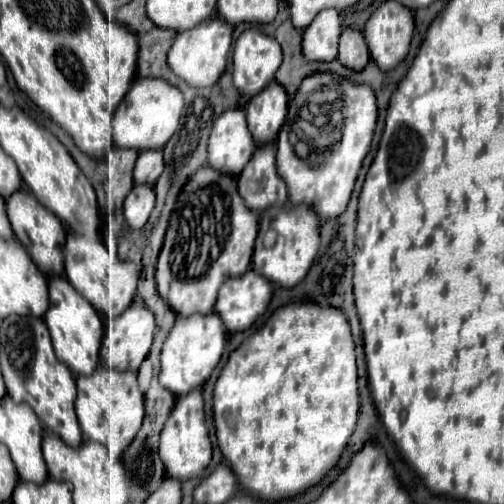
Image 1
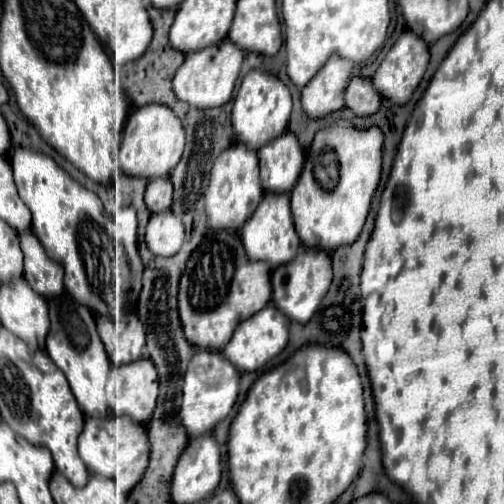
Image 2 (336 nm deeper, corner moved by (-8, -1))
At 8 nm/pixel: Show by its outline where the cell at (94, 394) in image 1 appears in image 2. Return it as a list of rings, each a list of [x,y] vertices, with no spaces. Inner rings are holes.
[[[88,416],[84,422],[84,430],[78,438],[78,452],[88,472],[104,474],[106,478],[112,478],[114,490],[127,501],[136,482],[140,482],[148,466],[150,450],[148,450],[146,428],[134,422],[132,418],[124,418],[124,416],[104,416],[104,418]]]

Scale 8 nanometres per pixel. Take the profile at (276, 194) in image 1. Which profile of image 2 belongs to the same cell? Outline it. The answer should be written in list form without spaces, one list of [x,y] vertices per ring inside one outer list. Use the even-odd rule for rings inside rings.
[[[264,194],[254,214],[248,218],[248,222],[244,222],[240,236],[242,236],[248,258],[264,260],[272,264],[272,268],[290,262],[302,246],[296,234],[296,228],[294,228],[292,212],[290,212],[290,196],[288,194]]]

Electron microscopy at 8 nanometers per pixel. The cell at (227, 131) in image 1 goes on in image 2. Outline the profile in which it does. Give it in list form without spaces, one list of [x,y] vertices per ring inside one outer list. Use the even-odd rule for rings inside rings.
[[[234,142],[216,158],[210,172],[210,186],[206,194],[206,214],[208,214],[210,226],[214,230],[224,230],[224,228],[238,230],[250,218],[262,194],[264,190],[258,178],[256,150],[248,148],[244,142]]]

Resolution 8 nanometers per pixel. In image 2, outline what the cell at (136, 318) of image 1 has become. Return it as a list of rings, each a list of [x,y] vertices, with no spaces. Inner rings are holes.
[[[146,356],[118,367],[114,367],[110,362],[104,396],[106,396],[106,406],[108,406],[108,414],[104,414],[104,416],[127,416],[134,422],[146,424],[148,418],[152,416],[152,410],[154,410],[156,398],[158,398],[156,366],[152,366],[152,360]]]

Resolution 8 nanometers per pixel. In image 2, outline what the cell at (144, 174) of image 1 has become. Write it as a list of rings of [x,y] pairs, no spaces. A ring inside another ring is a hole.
[[[152,178],[148,180],[144,202],[150,212],[164,212],[172,204],[172,182],[168,178]]]

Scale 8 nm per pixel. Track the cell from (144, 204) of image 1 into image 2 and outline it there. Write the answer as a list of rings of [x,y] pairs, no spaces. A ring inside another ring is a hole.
[[[170,210],[152,214],[146,226],[146,244],[152,254],[168,256],[176,254],[184,242],[184,224]]]

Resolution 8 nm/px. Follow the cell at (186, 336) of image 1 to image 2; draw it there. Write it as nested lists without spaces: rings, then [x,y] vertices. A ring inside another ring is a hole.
[[[218,350],[194,352],[184,378],[184,396],[182,396],[182,408],[180,408],[180,418],[190,436],[212,432],[214,426],[230,414],[238,398],[238,380],[240,380],[240,372],[236,370],[236,366],[232,366],[232,362],[228,362],[222,356],[222,352]]]

